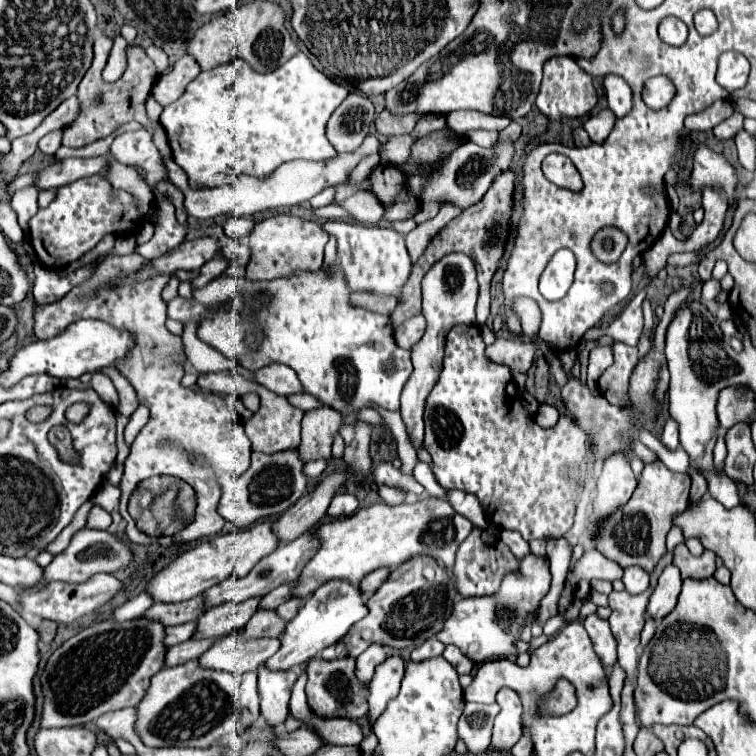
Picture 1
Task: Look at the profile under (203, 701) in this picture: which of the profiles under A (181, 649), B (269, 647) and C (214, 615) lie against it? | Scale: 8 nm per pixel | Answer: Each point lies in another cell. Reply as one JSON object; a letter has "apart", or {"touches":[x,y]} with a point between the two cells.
{"A":{"touches":[181,663]},"B":{"touches":[218,669]},"C":"apart"}

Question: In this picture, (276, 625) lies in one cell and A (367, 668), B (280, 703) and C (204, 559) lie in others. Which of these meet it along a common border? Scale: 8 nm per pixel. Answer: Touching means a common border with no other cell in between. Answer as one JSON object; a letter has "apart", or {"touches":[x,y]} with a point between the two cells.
{"A":"apart","B":"apart","C":"apart"}

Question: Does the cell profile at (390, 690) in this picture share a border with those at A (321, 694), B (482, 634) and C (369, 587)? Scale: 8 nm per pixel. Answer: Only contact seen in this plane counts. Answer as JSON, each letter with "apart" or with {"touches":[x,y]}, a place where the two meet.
{"A":{"touches":[367,698]},"B":"apart","C":"apart"}

